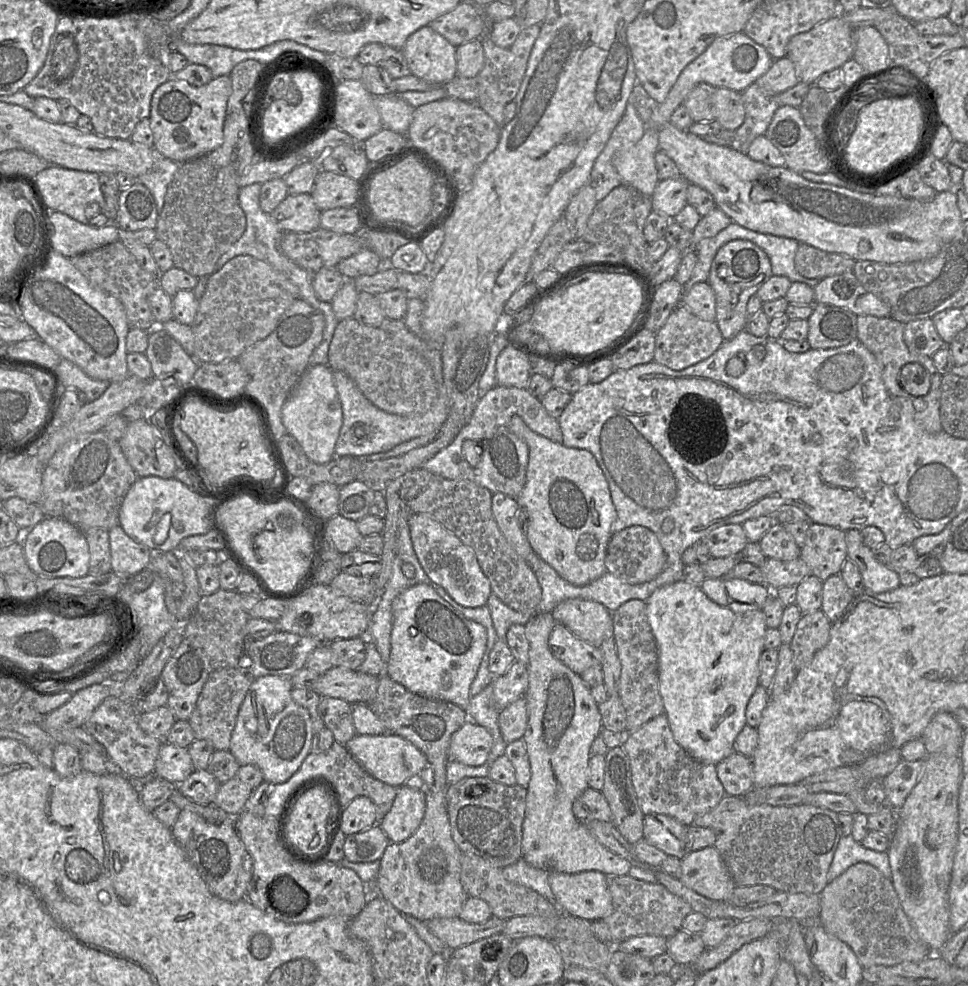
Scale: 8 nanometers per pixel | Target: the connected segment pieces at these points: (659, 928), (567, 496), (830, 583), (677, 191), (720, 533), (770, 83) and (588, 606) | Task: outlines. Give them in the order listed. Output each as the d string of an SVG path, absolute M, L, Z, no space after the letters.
M606 875L612 898L612 913L592 921L592 933L601 942L612 947L624 940L642 935L654 935L668 939L682 929L683 919L692 912L691 906L682 898L668 891L659 883L648 883L630 877Z
M513 415L508 423L510 431L523 440L529 450L529 459L526 470L526 480L523 489L516 497L516 501L523 510L525 517L525 534L534 553L539 556L544 562L551 566L564 580L575 586L587 585L596 579L600 578L607 572L605 567L605 556L607 552L608 542L612 536L611 525L616 519L616 510L611 499L608 482L600 469L595 457L586 449L566 447L561 443L553 442L552 440L533 432L518 415Z
M840 573L832 575L823 582L821 610L830 622L834 623L854 596L854 592L847 586Z
M683 177L659 181L651 196L652 211L673 219L687 205L689 185Z
M728 524L710 531L702 543L708 547L711 558L736 557L749 542L741 524Z
M788 58L774 60L770 69L754 83L769 93L780 94L800 82L794 63Z
M568 599L559 603L551 614L555 622L596 648L613 638L612 612L596 601Z

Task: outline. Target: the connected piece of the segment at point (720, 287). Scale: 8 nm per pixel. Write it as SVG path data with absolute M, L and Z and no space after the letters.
M733 240L722 246L710 268L708 284L715 295L716 320L725 340L733 339L747 327L746 306L751 296L772 276L771 264L766 253L746 240Z

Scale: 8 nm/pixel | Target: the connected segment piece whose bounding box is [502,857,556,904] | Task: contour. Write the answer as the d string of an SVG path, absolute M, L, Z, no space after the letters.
M522 857L508 867L502 869L503 876L510 882L530 888L556 904L556 898L551 890L547 870L529 865Z

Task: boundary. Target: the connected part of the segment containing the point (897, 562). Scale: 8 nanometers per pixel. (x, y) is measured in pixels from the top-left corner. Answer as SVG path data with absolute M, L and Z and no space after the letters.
M905 544L893 550L889 567L898 574L910 572L920 579L944 572L936 557L918 554L911 544Z

